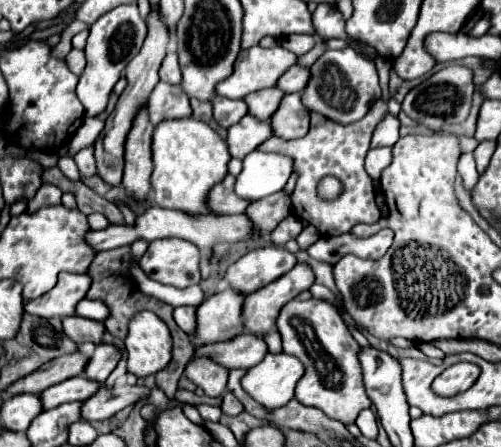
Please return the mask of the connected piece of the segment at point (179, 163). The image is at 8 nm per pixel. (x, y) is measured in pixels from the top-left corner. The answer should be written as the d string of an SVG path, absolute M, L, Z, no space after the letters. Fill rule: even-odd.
M189 116L163 120L155 126L153 132L153 174L151 174L151 190L153 204L185 210L191 214L207 214L205 196L213 184L221 182L227 174L227 162L231 160L225 140L205 122Z

